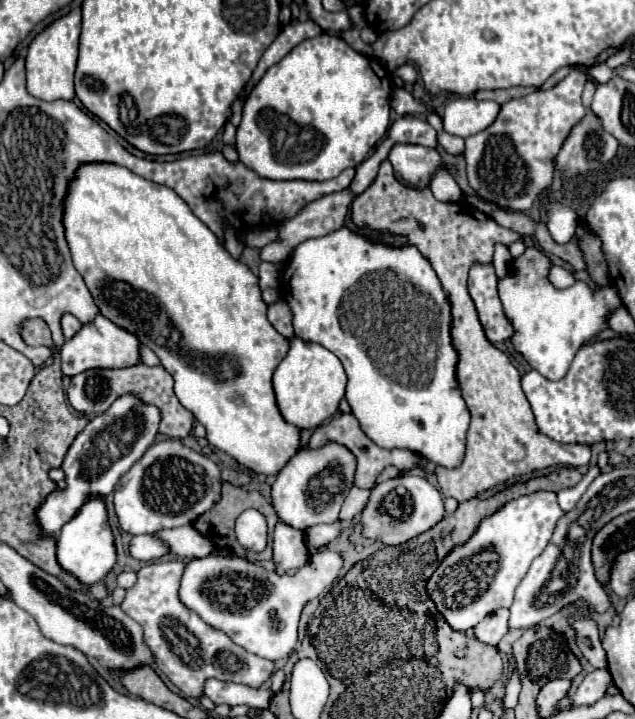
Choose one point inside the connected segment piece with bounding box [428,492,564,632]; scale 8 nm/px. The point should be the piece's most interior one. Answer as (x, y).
(498, 556)

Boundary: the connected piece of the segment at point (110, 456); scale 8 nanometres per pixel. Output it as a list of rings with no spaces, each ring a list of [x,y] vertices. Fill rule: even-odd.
[[[122,396],[116,400],[116,404],[112,404],[112,408],[108,408],[108,412],[92,418],[84,432],[76,436],[64,458],[62,470],[66,472],[66,488],[62,492],[52,492],[36,512],[44,532],[58,534],[62,526],[78,512],[80,504],[88,500],[88,496],[108,496],[124,472],[128,472],[128,468],[140,460],[146,448],[154,442],[158,434],[158,422],[158,408],[146,406],[134,396]]]

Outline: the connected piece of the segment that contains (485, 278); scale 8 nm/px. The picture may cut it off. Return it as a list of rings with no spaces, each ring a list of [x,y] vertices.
[[[474,264],[470,268],[468,292],[476,302],[476,310],[490,342],[504,342],[514,336],[514,326],[506,318],[496,292],[496,272],[492,264]]]

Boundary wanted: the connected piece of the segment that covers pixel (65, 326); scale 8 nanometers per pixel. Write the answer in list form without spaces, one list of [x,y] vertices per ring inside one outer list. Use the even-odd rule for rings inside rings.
[[[64,314],[60,324],[62,324],[62,332],[64,332],[64,338],[66,338],[66,340],[70,340],[70,338],[80,330],[80,326],[82,326],[82,324],[76,320],[76,316],[72,316],[72,314]]]

